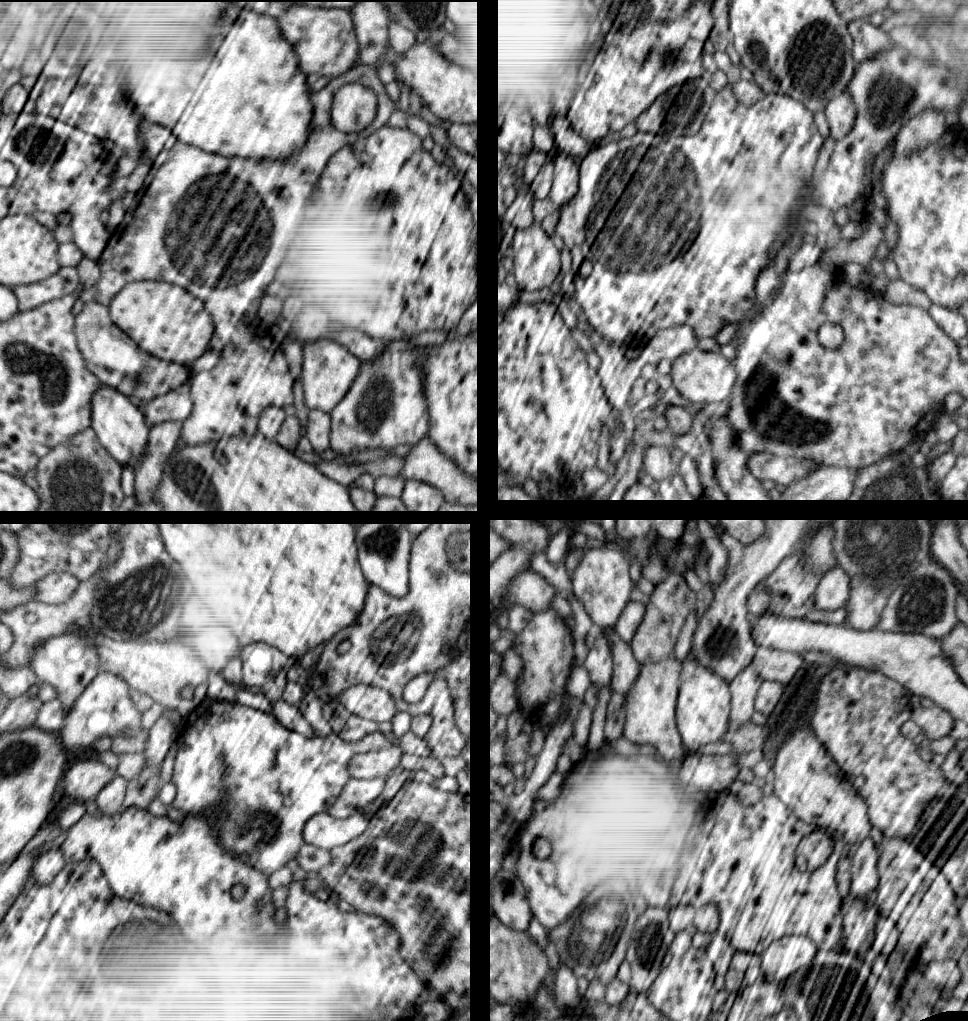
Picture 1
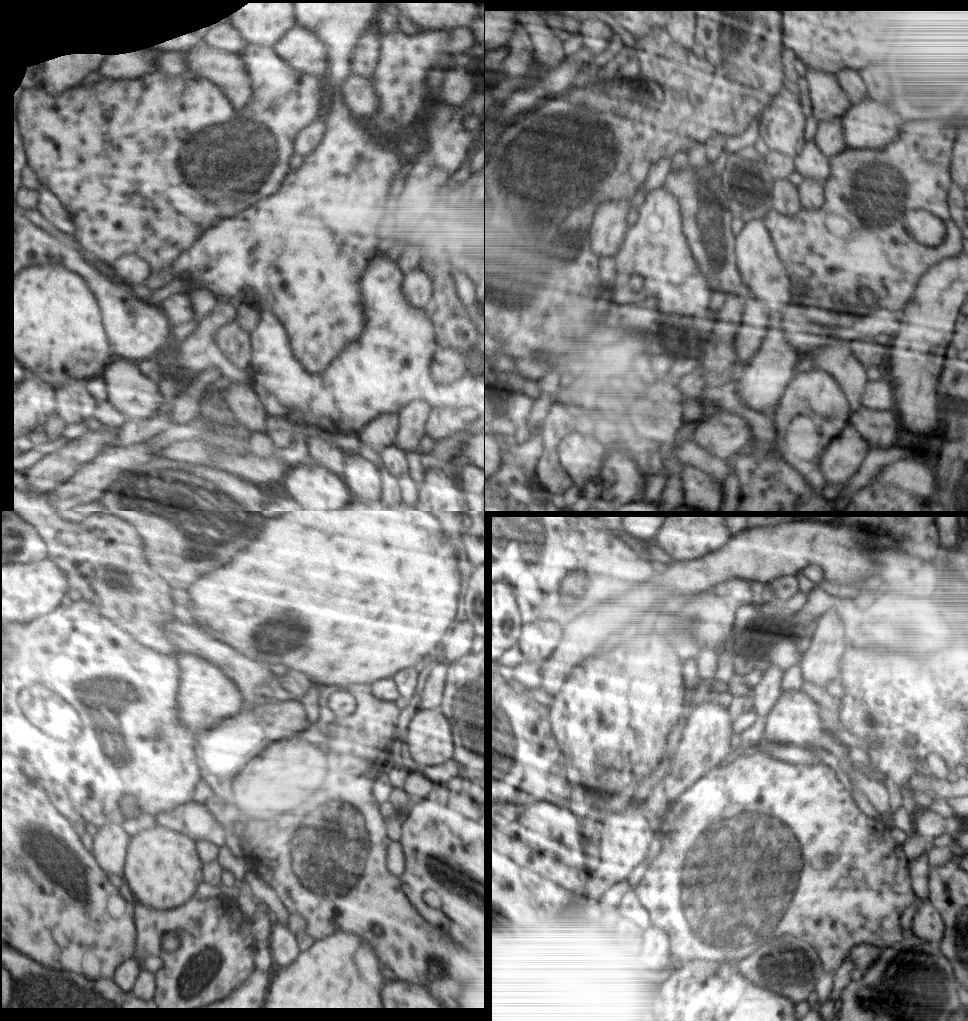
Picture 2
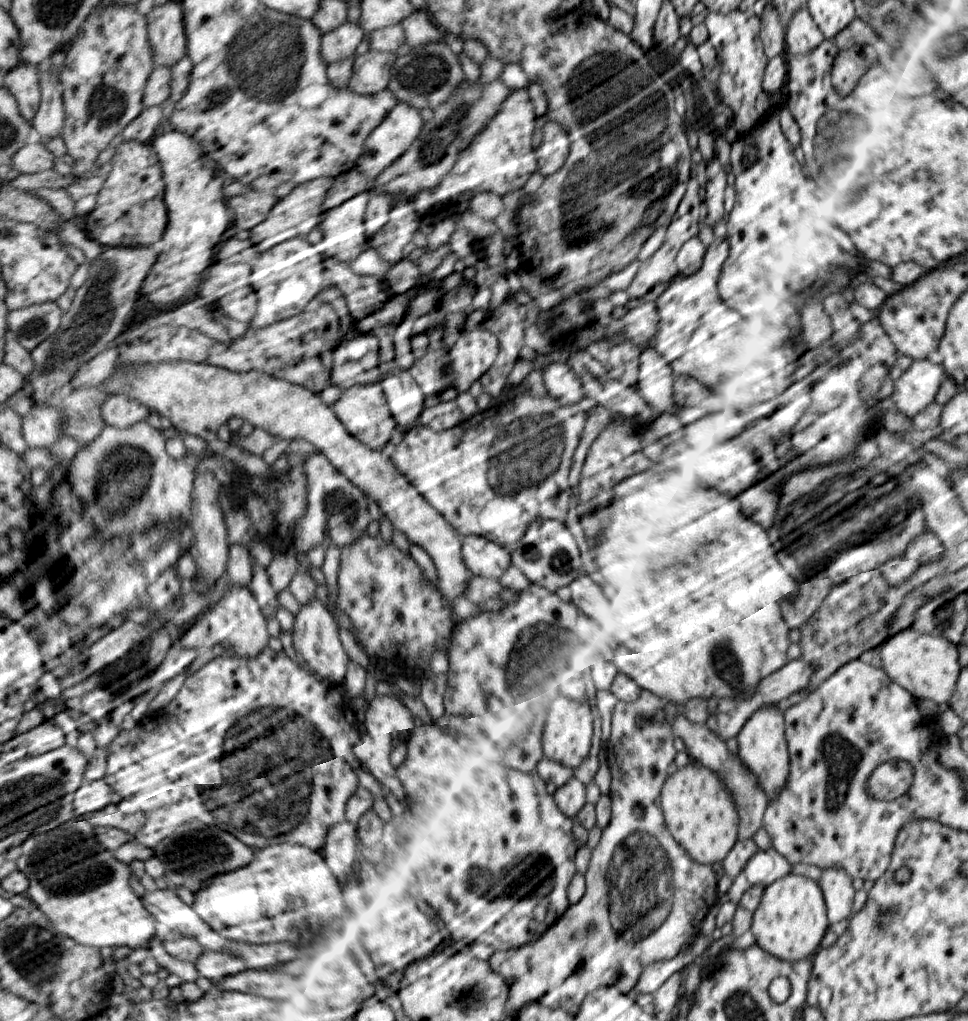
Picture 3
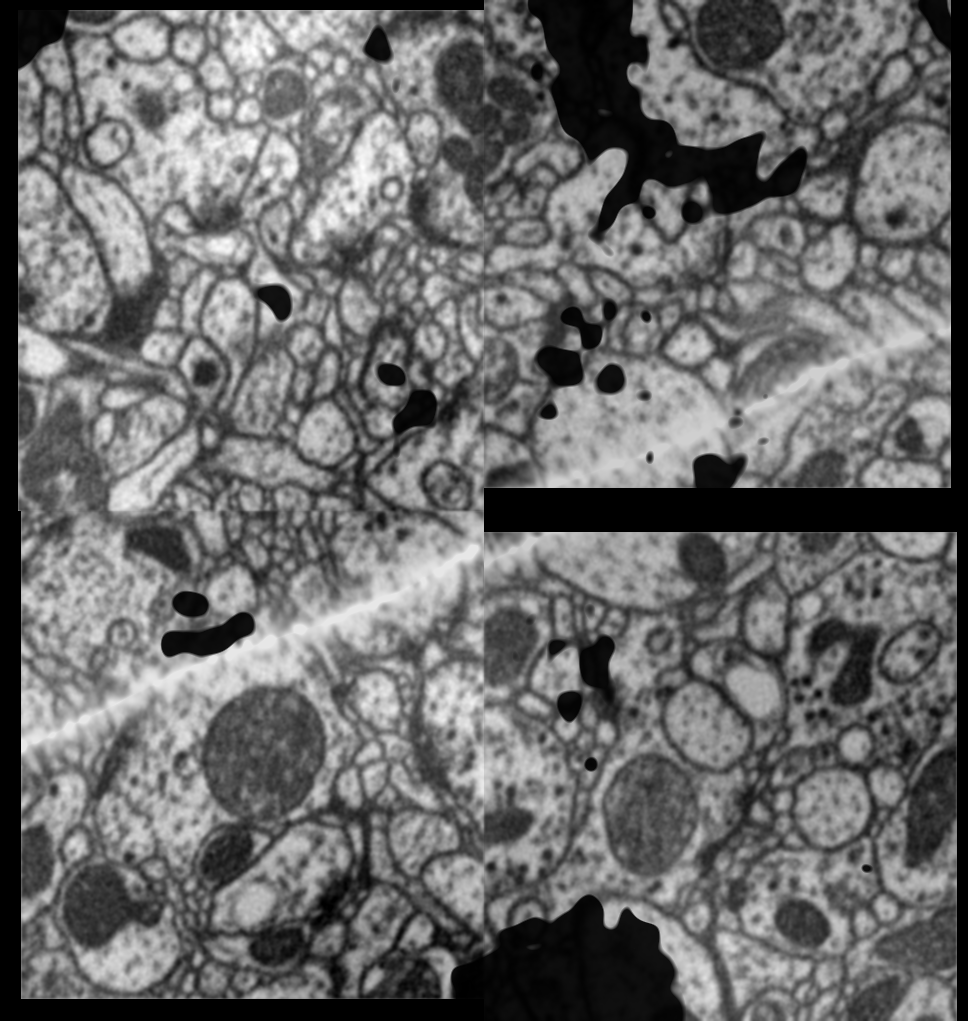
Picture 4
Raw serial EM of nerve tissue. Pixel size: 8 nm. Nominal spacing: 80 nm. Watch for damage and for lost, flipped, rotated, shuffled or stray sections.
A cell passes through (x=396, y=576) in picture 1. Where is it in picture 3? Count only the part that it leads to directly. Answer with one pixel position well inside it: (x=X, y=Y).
(x=547, y=556)

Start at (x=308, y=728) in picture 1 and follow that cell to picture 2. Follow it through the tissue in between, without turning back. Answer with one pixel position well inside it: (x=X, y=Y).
(x=383, y=432)

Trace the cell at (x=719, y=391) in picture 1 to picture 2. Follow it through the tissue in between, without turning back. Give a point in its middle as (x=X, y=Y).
(x=793, y=720)

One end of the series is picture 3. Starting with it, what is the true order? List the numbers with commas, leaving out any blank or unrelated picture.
3, 2, 4, 1

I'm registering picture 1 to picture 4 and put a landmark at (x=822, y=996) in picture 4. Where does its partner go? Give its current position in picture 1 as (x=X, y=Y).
(x=18, y=78)

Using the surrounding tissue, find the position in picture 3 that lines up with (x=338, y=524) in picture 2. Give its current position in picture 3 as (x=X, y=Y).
(x=701, y=516)

